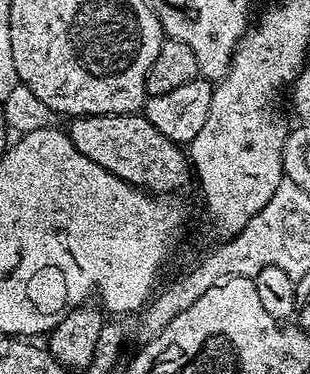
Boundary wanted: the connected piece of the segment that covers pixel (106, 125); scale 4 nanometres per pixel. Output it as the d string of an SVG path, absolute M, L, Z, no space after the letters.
M134 113L131 115L78 115L68 120L67 134L71 145L83 153L83 157L91 157L103 169L115 173L115 177L127 180L150 193L165 195L177 191L191 183L191 160L178 144L172 143L151 121L145 119L144 114Z

